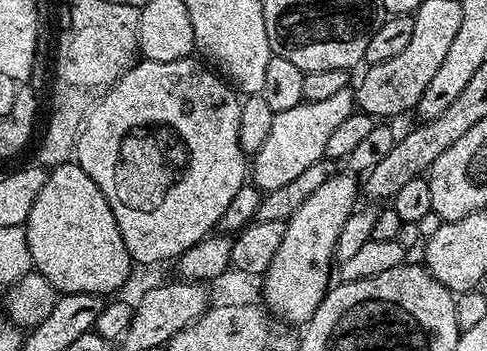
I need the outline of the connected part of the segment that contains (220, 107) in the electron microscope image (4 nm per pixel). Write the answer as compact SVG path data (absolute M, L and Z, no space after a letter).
M195 58L177 62L153 62L140 59L101 97L99 103L87 115L80 131L74 159L85 170L85 174L89 174L89 178L93 178L93 182L97 182L101 194L105 194L105 198L117 218L121 238L136 265L159 264L162 260L174 261L185 250L189 250L194 244L204 240L206 236L212 235L216 231L219 219L228 209L229 202L233 202L237 190L241 190L248 179L249 160L239 141L241 118L243 117L240 93L234 87L229 86L228 81L218 71L212 70L206 63L203 64L198 64Z

